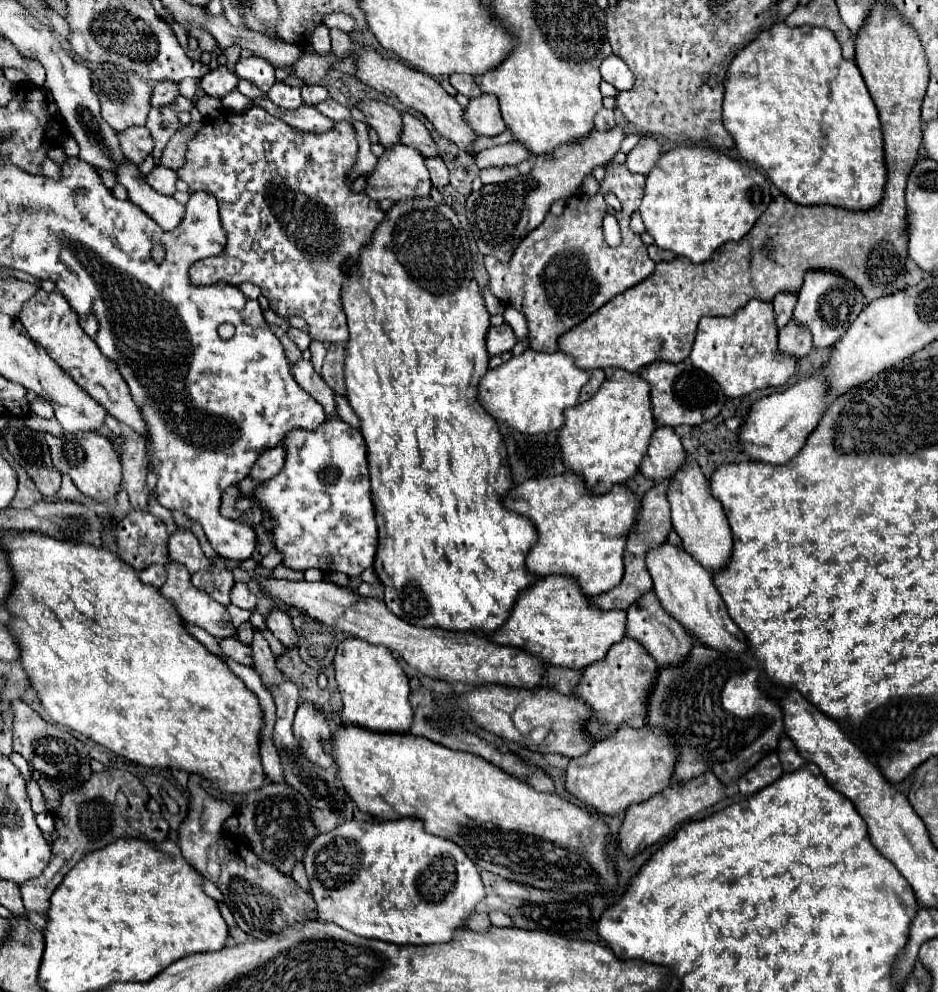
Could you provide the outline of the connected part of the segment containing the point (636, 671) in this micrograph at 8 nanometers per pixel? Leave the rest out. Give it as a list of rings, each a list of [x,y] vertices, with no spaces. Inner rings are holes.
[[[625,636],[609,650],[607,658],[595,662],[583,670],[583,678],[575,692],[585,704],[593,708],[593,718],[587,722],[591,734],[599,738],[607,738],[617,730],[621,722],[629,722],[633,728],[641,728],[645,724],[645,692],[653,688],[653,676],[657,676],[657,664],[649,656],[649,652],[641,646],[641,642]]]

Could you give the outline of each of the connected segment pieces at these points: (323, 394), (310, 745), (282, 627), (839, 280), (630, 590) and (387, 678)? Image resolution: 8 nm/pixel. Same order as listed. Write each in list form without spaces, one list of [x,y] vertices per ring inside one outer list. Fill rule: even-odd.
[[[301,360],[291,366],[291,374],[295,376],[297,384],[309,392],[311,396],[317,398],[317,402],[323,404],[327,418],[333,418],[337,414],[337,404],[335,404],[335,392],[323,382],[323,378],[313,370],[309,360]]]
[[[303,702],[297,708],[293,732],[295,738],[301,742],[301,748],[305,750],[309,762],[317,766],[333,766],[333,756],[323,748],[323,742],[331,740],[333,732],[329,720],[323,716],[321,710],[315,708],[315,704]]]
[[[271,610],[265,616],[265,624],[273,632],[273,636],[279,638],[287,648],[297,648],[297,632],[285,610]]]
[[[809,270],[805,274],[805,280],[803,280],[803,286],[799,290],[799,296],[797,296],[797,306],[795,306],[795,312],[793,312],[793,318],[799,322],[799,324],[805,324],[811,334],[813,334],[813,344],[823,348],[823,346],[831,346],[835,344],[845,332],[847,328],[851,326],[851,322],[855,320],[855,316],[863,310],[863,298],[861,294],[855,290],[855,286],[851,282],[847,282],[843,276],[839,274],[833,274],[833,272],[825,272],[825,270]],[[831,290],[843,290],[847,296],[849,296],[849,302],[843,304],[841,308],[833,308],[831,302],[829,302],[829,292]]]
[[[665,480],[661,484],[655,484],[641,500],[641,512],[639,512],[639,518],[637,518],[637,526],[635,530],[629,534],[629,540],[627,540],[627,548],[625,548],[625,576],[621,580],[619,586],[615,586],[613,590],[605,592],[605,594],[599,594],[593,598],[593,604],[597,608],[603,608],[603,610],[625,610],[629,608],[629,604],[633,604],[633,600],[639,600],[645,592],[651,592],[653,590],[653,582],[651,582],[651,576],[649,576],[649,570],[645,566],[645,556],[649,550],[661,546],[661,542],[667,542],[667,534],[671,532],[671,514],[669,514],[669,500],[667,500],[667,488],[669,488],[669,482],[671,480]]]
[[[349,638],[337,648],[335,678],[343,698],[343,724],[367,728],[383,734],[409,734],[413,708],[409,702],[409,678],[399,662],[383,646],[371,646],[359,638]]]

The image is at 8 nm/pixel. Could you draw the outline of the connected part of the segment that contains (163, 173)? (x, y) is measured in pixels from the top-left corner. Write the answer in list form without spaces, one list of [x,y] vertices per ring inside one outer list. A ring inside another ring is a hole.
[[[155,166],[147,176],[147,184],[155,188],[159,194],[167,194],[167,196],[175,194],[175,182],[177,182],[177,174],[165,166]]]

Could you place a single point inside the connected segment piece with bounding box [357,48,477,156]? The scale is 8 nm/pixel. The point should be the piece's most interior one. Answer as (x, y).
(415, 89)

